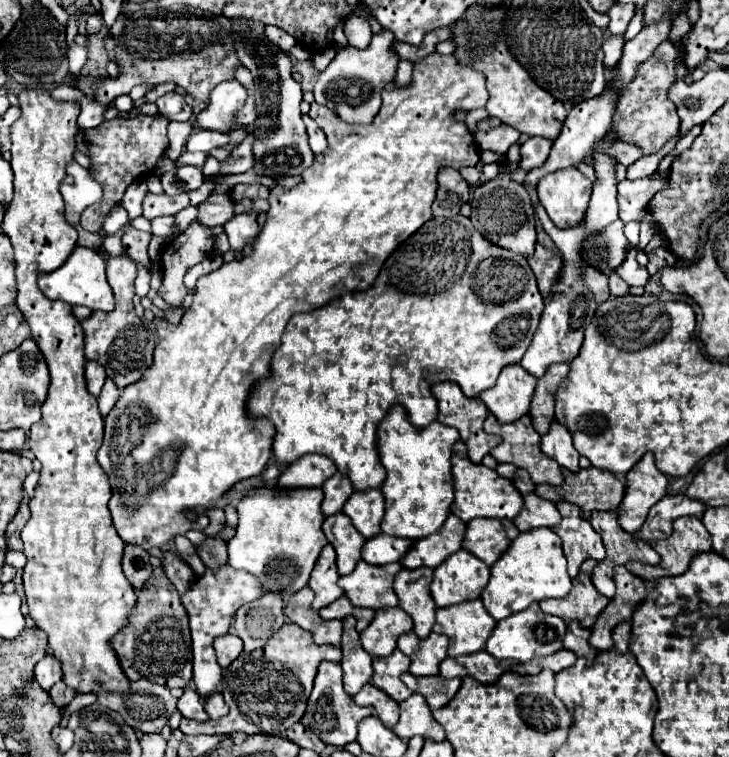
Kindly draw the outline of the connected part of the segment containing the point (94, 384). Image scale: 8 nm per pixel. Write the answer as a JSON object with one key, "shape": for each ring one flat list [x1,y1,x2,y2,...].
{"shape":[[87,361,87,367,85,367,85,379,87,379,87,391,97,397,103,383,105,383,105,369,95,363,95,361]]}

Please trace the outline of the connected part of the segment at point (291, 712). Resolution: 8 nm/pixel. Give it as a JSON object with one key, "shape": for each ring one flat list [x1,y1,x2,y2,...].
{"shape":[[283,625,265,647,255,649,253,653,239,655,223,675,223,697,229,703,229,715,217,721,197,723,195,719,181,719,179,729,185,735,201,733,233,733,243,731,247,735,265,733,281,735,291,725,295,725,307,707,307,699,313,689,313,679,321,661,341,661,341,649,335,645,317,645,309,631,299,625]]}

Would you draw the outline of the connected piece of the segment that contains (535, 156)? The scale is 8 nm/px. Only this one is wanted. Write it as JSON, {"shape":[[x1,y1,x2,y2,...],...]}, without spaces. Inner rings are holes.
{"shape":[[529,137,523,145,521,145,521,167,525,171,533,169,533,167,541,167,549,155,553,143,549,143,549,139,541,139,541,137]]}

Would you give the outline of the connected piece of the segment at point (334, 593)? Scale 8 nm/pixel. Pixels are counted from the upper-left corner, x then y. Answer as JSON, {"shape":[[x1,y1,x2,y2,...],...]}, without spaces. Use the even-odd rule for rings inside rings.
{"shape":[[327,545,315,567,313,567,313,573,311,573,311,579,309,579,309,587,315,591,315,601,313,601,313,609,319,611,323,607,327,607,329,603,333,603,335,599,339,599,343,595,341,587,337,585,337,567,335,567,335,551,331,545]]}

